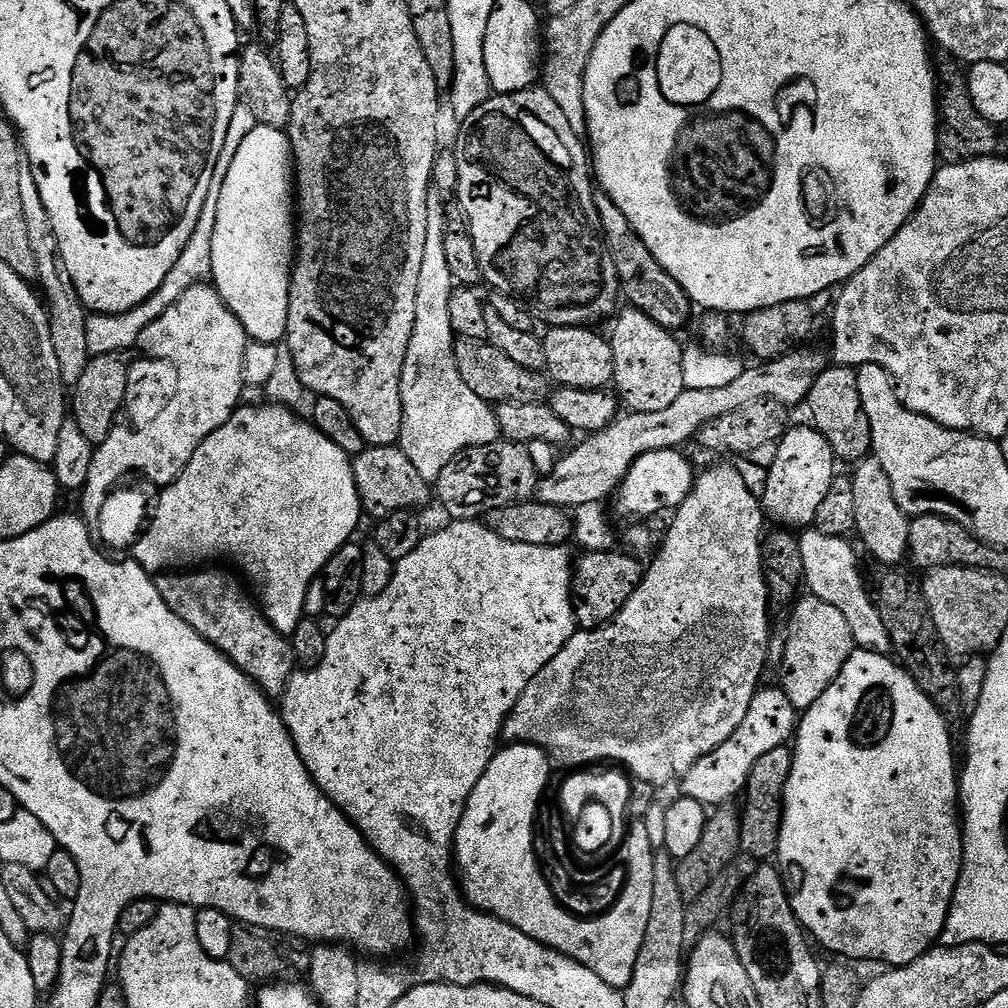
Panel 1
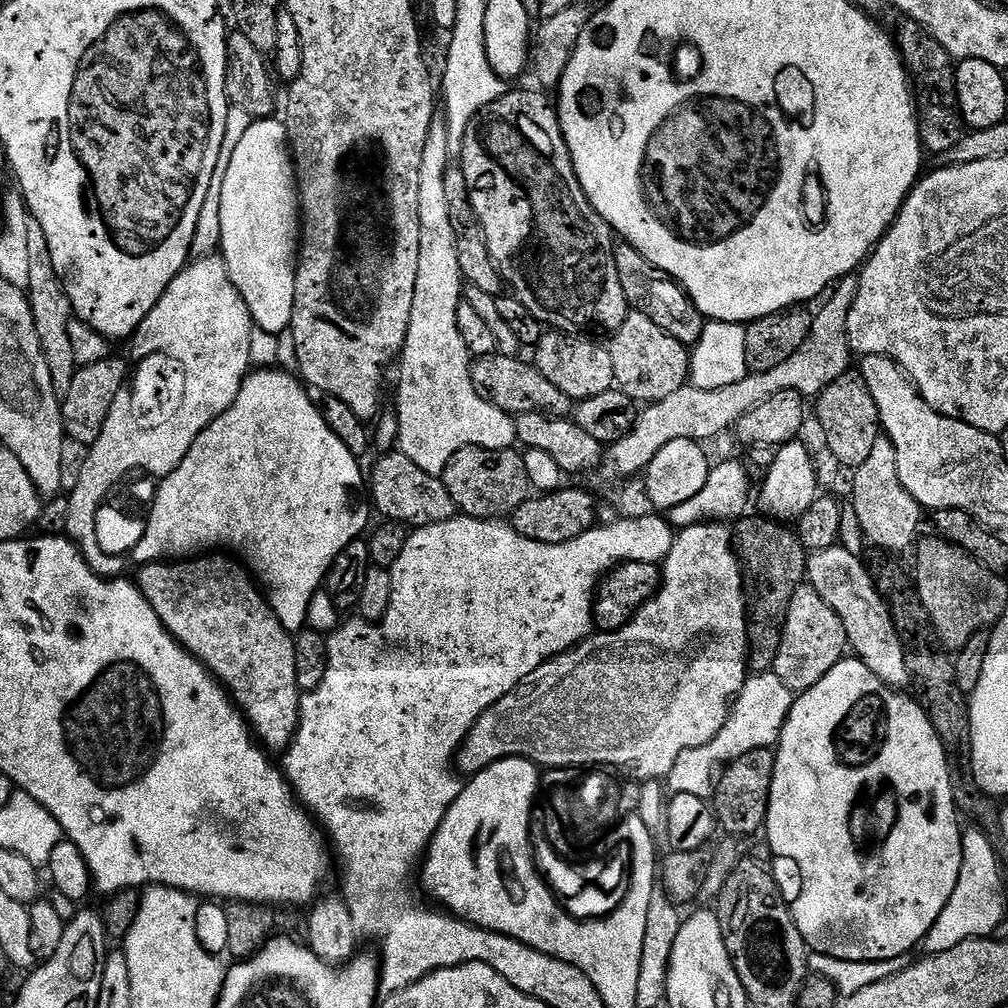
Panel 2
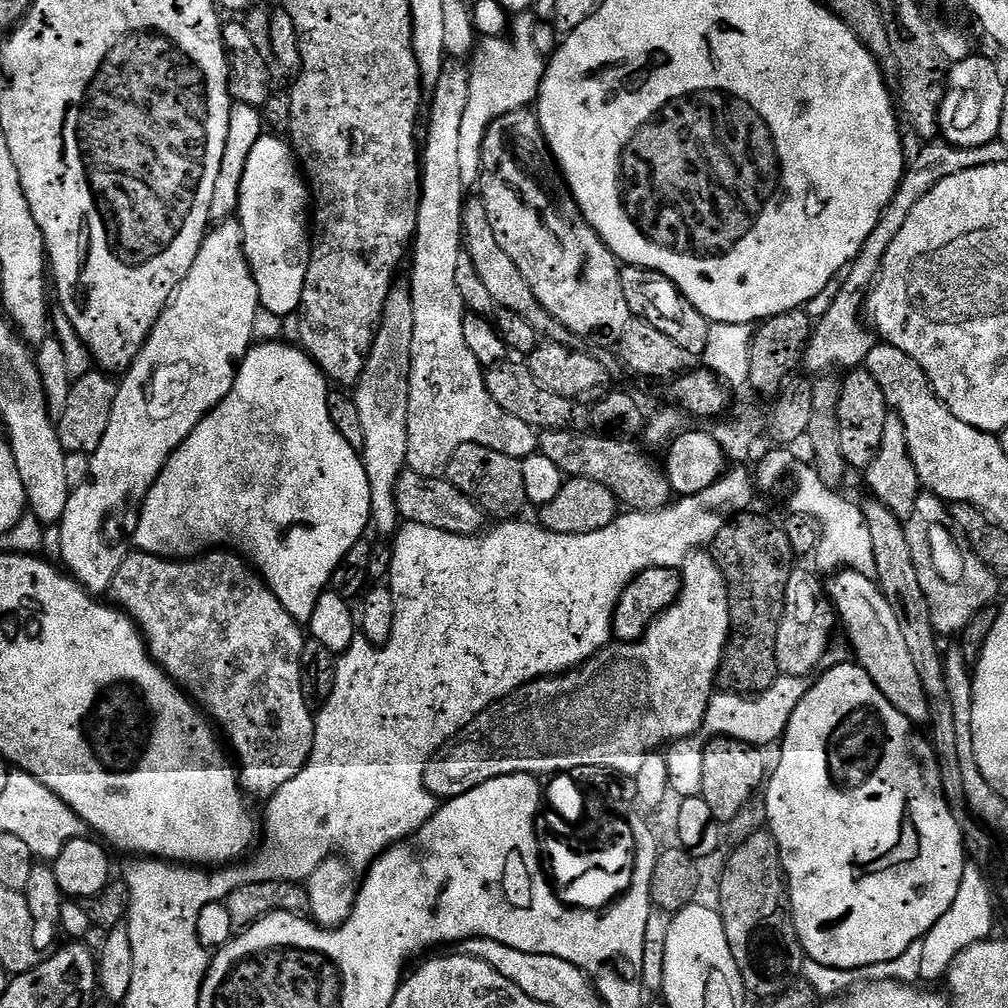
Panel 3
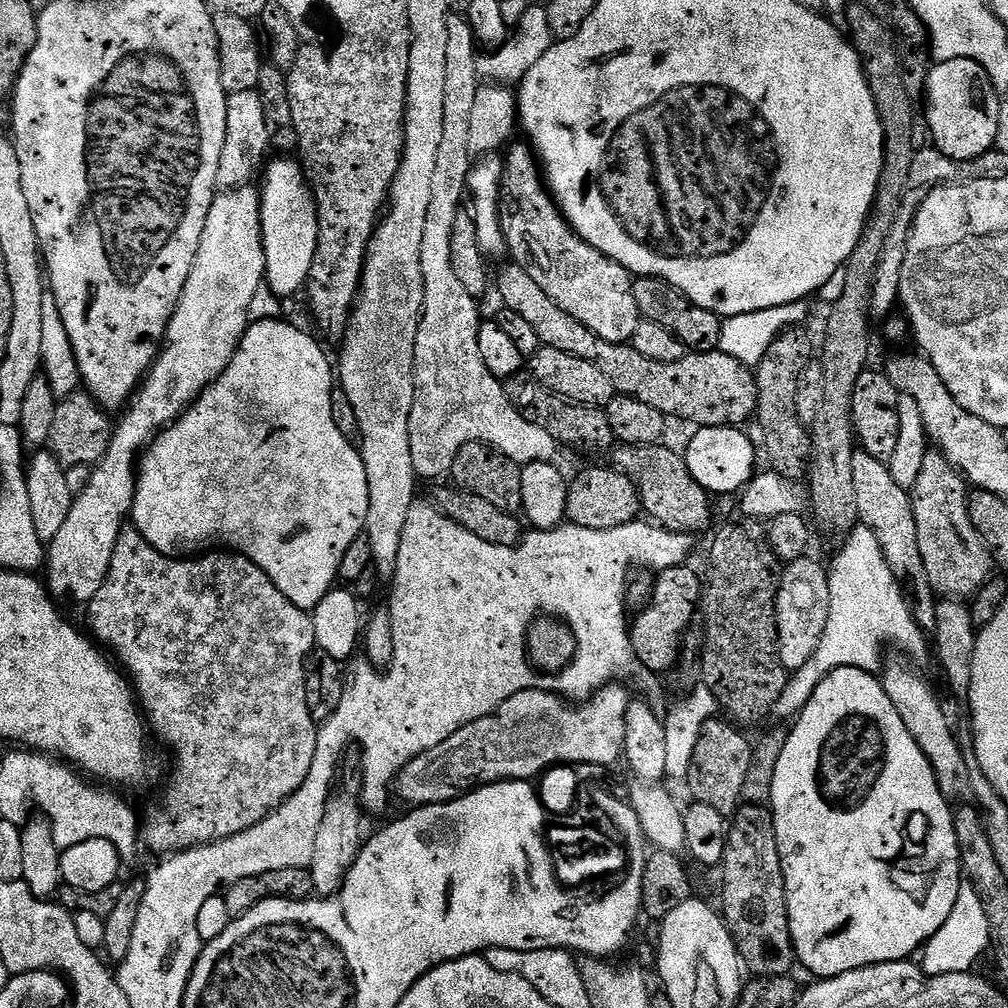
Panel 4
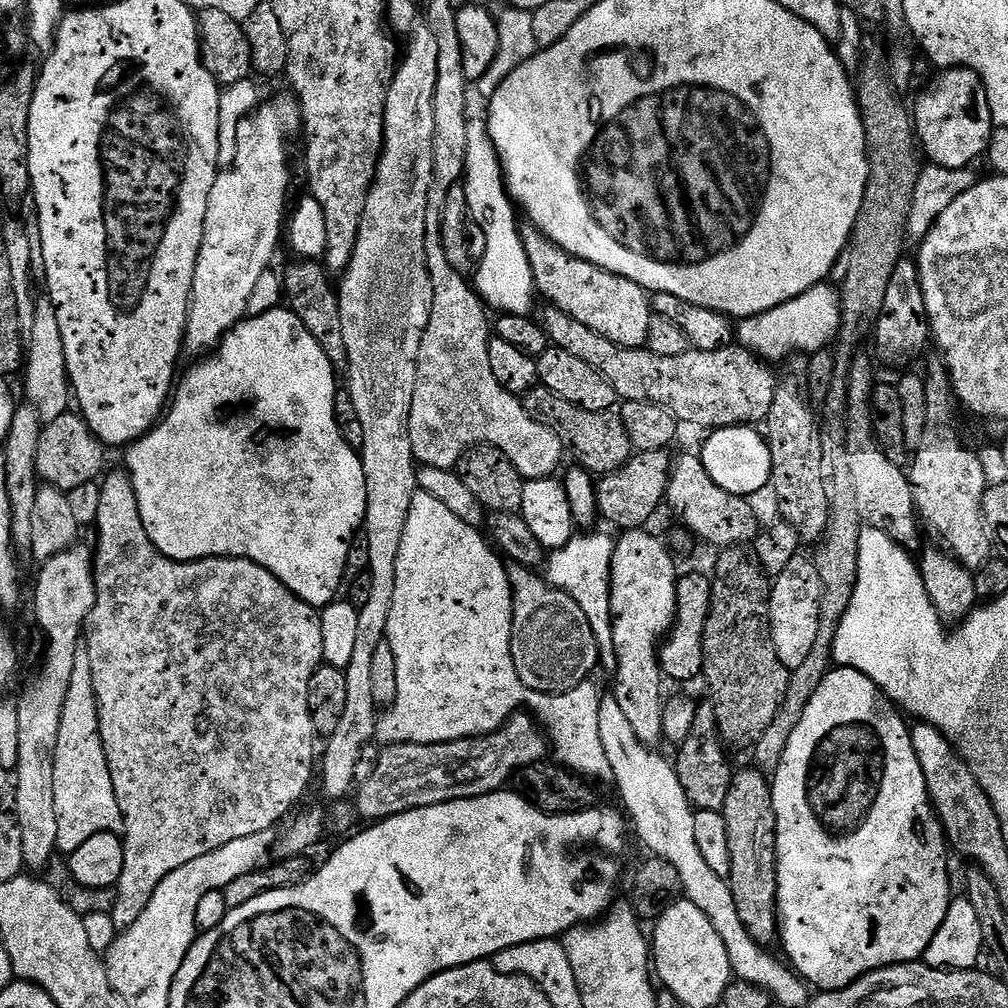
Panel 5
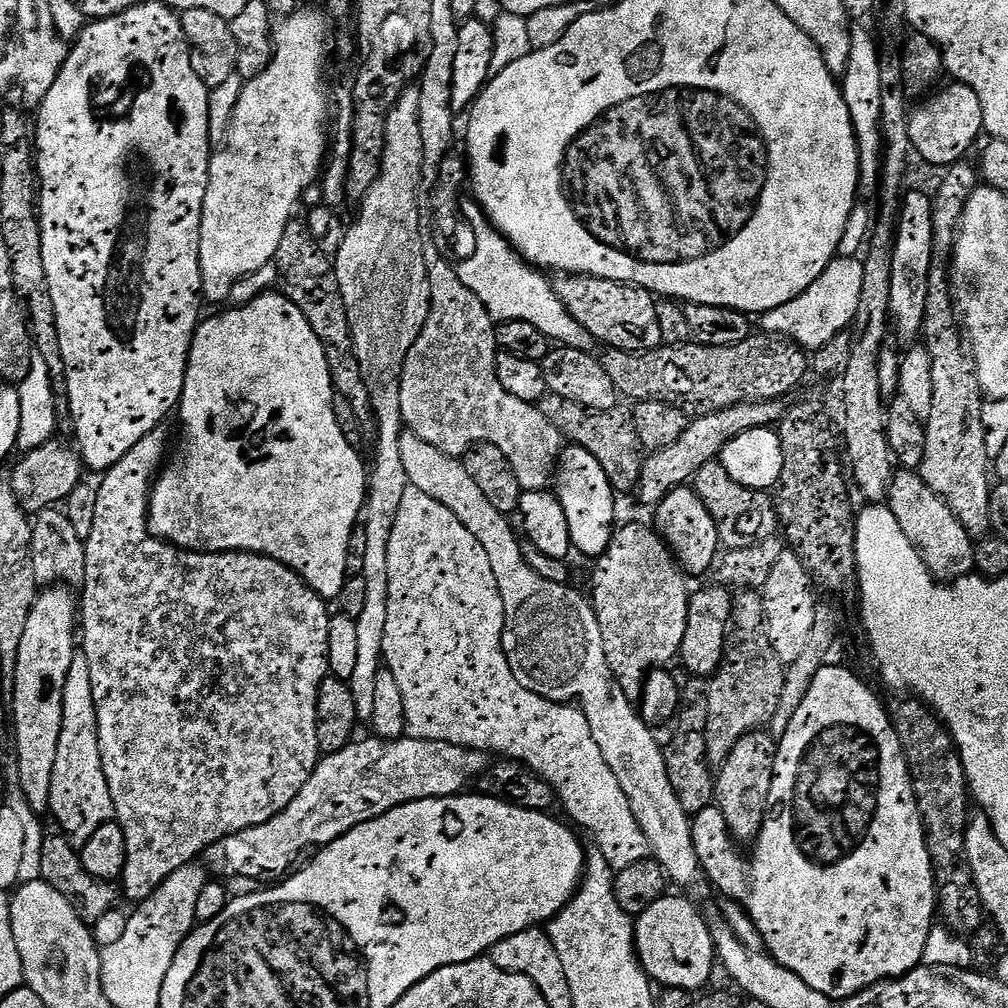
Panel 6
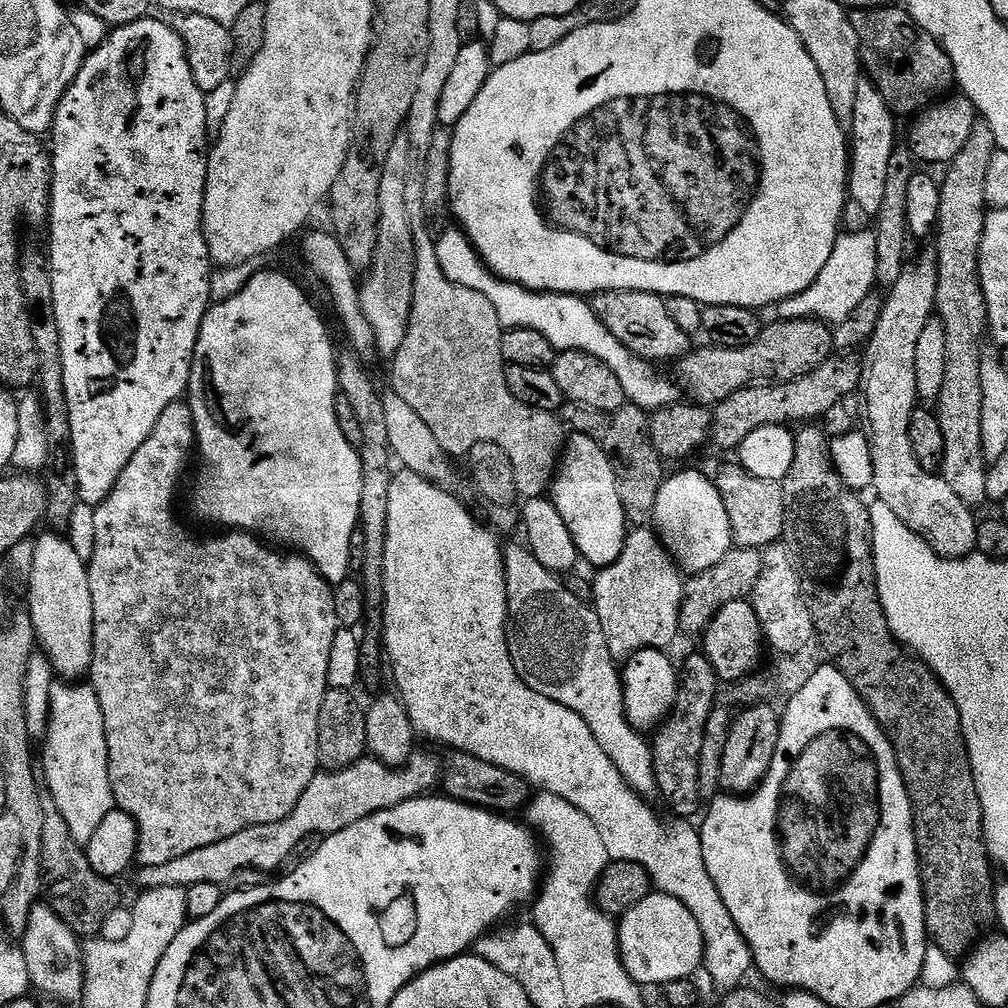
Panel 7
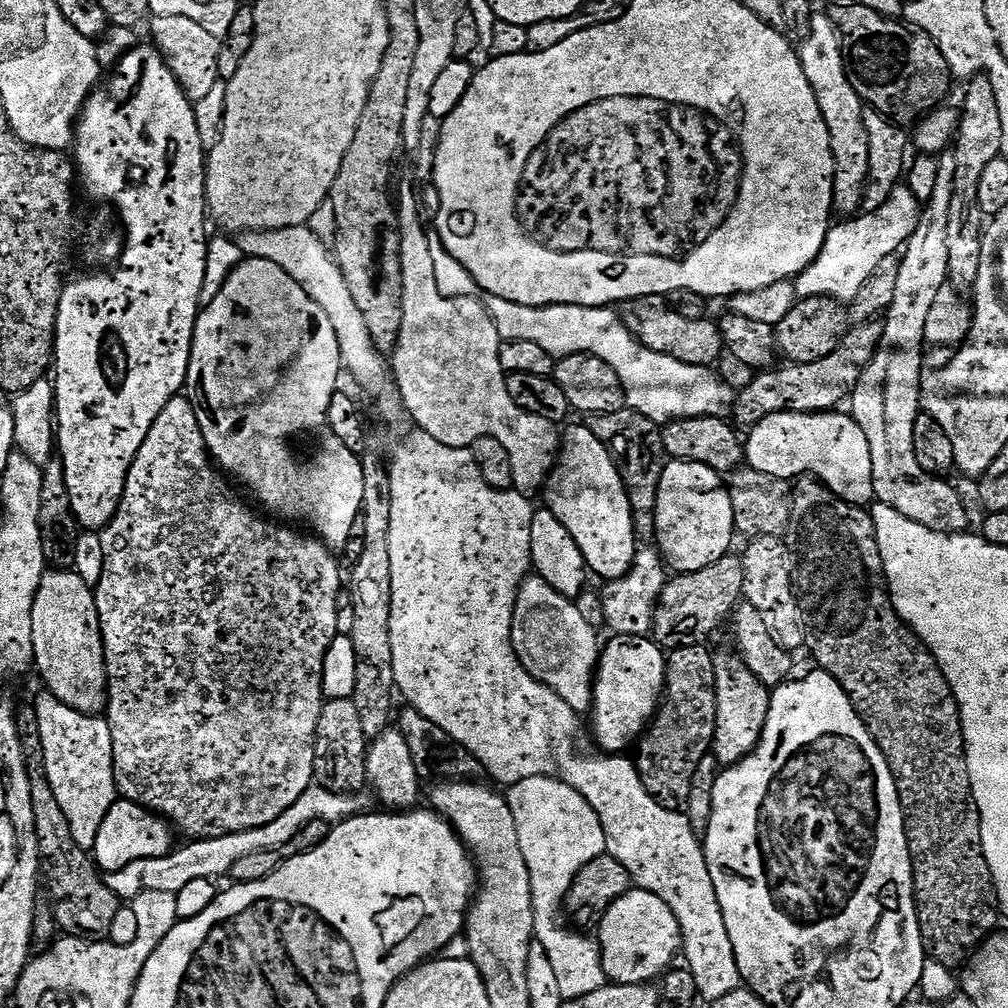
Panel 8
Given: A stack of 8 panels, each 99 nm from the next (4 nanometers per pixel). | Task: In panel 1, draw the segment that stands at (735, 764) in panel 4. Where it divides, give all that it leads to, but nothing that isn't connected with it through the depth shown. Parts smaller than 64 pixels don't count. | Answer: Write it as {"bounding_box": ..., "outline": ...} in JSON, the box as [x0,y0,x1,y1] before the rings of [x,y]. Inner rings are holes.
{"bounding_box":[740,748,792,862],"outline":[[[792,748],[770,750],[758,758],[758,766],[750,770],[750,778],[742,793],[744,812],[740,816],[740,852],[755,862],[768,862],[777,855],[780,846],[780,821],[784,819],[784,791],[792,769]]]}

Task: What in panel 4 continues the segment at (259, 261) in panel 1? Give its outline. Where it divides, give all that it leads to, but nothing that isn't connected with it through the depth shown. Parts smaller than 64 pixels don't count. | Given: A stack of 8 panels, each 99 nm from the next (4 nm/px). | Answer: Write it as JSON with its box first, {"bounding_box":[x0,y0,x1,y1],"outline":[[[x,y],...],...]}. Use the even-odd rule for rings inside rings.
{"bounding_box":[259,159,318,297],"outline":[[[295,159],[292,160],[272,160],[267,161],[264,172],[264,188],[259,189],[260,193],[260,238],[264,242],[264,279],[266,286],[276,297],[295,297],[308,283],[310,266],[314,262],[314,250],[318,246],[318,214],[316,213],[316,200],[312,196],[312,189],[308,186],[308,179],[304,176],[304,169],[300,167]]]}

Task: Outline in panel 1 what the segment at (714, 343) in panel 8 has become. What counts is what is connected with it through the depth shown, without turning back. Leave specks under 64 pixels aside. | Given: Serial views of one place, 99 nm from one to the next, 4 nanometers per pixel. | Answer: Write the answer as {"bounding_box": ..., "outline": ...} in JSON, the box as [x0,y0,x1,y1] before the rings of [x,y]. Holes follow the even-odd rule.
{"bounding_box":[454,86,622,326],"outline":[[[542,86],[493,94],[478,110],[463,117],[461,124],[464,125],[454,145],[458,158],[454,196],[460,199],[460,208],[468,219],[466,227],[478,254],[483,283],[497,288],[504,296],[513,296],[544,326],[599,325],[599,320],[606,319],[616,303],[621,303],[622,293],[615,264],[604,243],[604,231],[600,229],[585,141],[570,130],[566,114]]]}

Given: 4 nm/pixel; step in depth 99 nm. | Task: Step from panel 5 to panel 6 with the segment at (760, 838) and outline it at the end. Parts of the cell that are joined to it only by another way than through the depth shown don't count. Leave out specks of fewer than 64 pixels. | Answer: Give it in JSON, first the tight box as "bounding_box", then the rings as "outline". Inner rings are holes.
{"bounding_box":[715,730,777,842],"outline":[[[757,730],[746,734],[738,742],[738,746],[730,750],[730,758],[726,758],[715,777],[715,807],[719,808],[722,818],[726,818],[728,831],[737,841],[752,842],[760,835],[769,809],[768,799],[774,782],[777,747],[777,737],[773,736],[771,731]]]}

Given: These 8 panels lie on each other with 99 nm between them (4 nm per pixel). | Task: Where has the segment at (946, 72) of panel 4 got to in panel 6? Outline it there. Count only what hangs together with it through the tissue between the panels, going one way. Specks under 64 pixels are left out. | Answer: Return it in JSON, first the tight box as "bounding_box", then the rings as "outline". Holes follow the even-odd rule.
{"bounding_box":[908,82,984,166],"outline":[[[959,82],[949,85],[949,88],[941,87],[935,94],[929,95],[923,101],[925,104],[917,112],[915,109],[908,118],[913,153],[928,164],[951,166],[961,163],[967,157],[964,155],[971,150],[972,143],[984,132],[982,102],[978,102],[978,94]]]}

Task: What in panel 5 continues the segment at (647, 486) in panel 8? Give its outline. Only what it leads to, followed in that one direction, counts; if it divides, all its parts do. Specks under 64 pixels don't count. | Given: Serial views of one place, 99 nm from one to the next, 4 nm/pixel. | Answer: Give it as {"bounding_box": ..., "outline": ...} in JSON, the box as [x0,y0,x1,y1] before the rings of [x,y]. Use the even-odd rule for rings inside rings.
{"bounding_box":[522,386,634,474],"outline":[[[543,386],[523,393],[522,403],[535,420],[540,420],[550,430],[554,430],[556,437],[564,443],[565,449],[570,450],[571,455],[573,452],[580,459],[577,461],[593,474],[617,472],[634,455],[630,434],[626,432],[626,426],[615,411],[582,410],[574,406],[574,402],[558,398],[558,394]]]}

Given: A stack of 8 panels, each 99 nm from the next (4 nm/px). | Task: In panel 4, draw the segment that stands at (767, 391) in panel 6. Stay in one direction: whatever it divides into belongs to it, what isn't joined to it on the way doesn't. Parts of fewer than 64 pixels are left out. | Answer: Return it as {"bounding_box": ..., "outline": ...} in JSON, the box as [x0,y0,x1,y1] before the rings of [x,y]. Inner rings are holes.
{"bounding_box":[494,262,756,428],"outline":[[[515,262],[495,273],[494,292],[500,295],[500,304],[514,310],[530,322],[534,334],[538,334],[541,345],[554,350],[562,350],[566,354],[574,354],[574,358],[586,358],[586,362],[594,362],[610,382],[614,382],[617,393],[629,396],[638,402],[646,402],[646,406],[654,406],[665,418],[677,416],[680,420],[689,420],[692,426],[702,428],[731,428],[744,426],[756,415],[756,378],[753,369],[738,362],[738,358],[730,358],[730,354],[721,352],[694,352],[686,354],[678,362],[654,362],[650,358],[642,358],[631,343],[615,344],[598,338],[578,318],[570,318],[562,306],[558,306],[522,270]]]}

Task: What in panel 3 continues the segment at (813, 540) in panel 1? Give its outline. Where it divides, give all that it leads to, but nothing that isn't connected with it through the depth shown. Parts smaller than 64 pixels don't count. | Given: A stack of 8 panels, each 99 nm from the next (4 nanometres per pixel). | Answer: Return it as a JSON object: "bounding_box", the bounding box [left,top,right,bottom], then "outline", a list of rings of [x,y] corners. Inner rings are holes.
{"bounding_box":[830,570,930,722],"outline":[[[840,570],[836,576],[830,580],[830,595],[832,603],[836,605],[836,614],[841,625],[848,627],[848,640],[852,643],[852,648],[856,651],[855,663],[870,674],[874,686],[882,690],[882,694],[891,704],[902,714],[906,714],[909,720],[919,722],[927,721],[930,713],[928,710],[928,699],[926,690],[922,686],[922,678],[918,678],[918,670],[914,667],[914,661],[910,655],[910,650],[906,646],[906,637],[902,635],[902,629],[898,627],[898,618],[894,618],[894,610],[890,602],[884,596],[884,591],[867,571],[864,570]]]}

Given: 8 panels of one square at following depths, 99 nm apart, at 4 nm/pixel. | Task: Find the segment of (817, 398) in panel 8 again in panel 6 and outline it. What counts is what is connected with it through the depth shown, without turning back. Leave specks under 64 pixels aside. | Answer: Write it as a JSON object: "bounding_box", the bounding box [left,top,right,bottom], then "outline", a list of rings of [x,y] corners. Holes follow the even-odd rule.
{"bounding_box":[638,399,786,506],"outline":[[[783,399],[744,400],[729,408],[695,417],[682,434],[682,438],[678,438],[678,442],[670,442],[670,446],[651,453],[645,459],[638,485],[641,502],[649,506],[661,504],[666,494],[670,494],[676,488],[685,487],[695,477],[698,469],[706,466],[706,462],[717,459],[722,449],[734,442],[738,434],[746,434],[746,430],[755,428],[772,428],[779,425],[786,411],[784,403]]]}

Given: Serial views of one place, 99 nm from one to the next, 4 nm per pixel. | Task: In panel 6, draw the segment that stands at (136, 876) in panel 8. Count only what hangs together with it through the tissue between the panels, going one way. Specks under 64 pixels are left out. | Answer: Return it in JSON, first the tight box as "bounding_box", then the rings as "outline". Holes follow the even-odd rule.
{"bounding_box":[203,734,490,882],"outline":[[[375,734],[369,735],[369,737],[369,740],[357,739],[355,742],[347,744],[340,752],[327,753],[316,763],[314,774],[310,774],[306,786],[302,786],[302,790],[298,790],[298,798],[294,798],[294,802],[290,802],[290,806],[286,806],[286,810],[282,810],[282,814],[270,818],[270,822],[250,826],[238,834],[230,834],[226,838],[214,842],[214,846],[210,846],[204,851],[203,867],[211,875],[213,872],[216,875],[213,877],[216,878],[241,876],[242,878],[254,878],[258,882],[283,881],[293,867],[291,864],[311,844],[316,844],[315,846],[333,844],[342,834],[354,830],[354,826],[362,826],[362,822],[370,822],[403,804],[429,800],[430,798],[459,796],[467,789],[464,787],[471,780],[472,783],[479,781],[490,767],[489,753],[479,752],[473,748],[454,746],[450,742],[413,740],[411,738],[382,740]]]}

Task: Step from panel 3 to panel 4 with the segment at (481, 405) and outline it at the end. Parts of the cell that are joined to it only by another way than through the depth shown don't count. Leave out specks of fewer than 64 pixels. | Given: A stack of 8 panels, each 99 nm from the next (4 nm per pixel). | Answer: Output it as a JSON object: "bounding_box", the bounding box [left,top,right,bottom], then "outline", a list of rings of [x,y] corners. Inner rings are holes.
{"bounding_box":[410,15,558,480],"outline":[[[449,15],[446,22],[446,39],[449,41],[446,45],[446,102],[442,110],[442,146],[438,146],[438,166],[434,166],[434,186],[430,186],[430,210],[426,210],[426,230],[422,230],[422,278],[424,279],[424,312],[420,315],[420,325],[418,326],[418,334],[416,335],[416,345],[414,346],[414,366],[416,367],[416,389],[414,390],[414,410],[410,410],[410,458],[414,458],[414,470],[417,477],[428,480],[436,480],[439,476],[447,477],[454,466],[454,458],[458,454],[458,450],[467,444],[490,444],[496,451],[501,452],[506,458],[510,458],[518,465],[526,465],[530,463],[546,463],[557,459],[556,451],[558,445],[556,440],[550,434],[546,434],[546,430],[542,430],[542,426],[534,426],[534,422],[526,422],[526,418],[522,418],[522,414],[518,414],[518,410],[514,410],[514,406],[510,402],[510,398],[506,398],[504,393],[504,385],[501,381],[494,378],[494,374],[490,374],[490,370],[486,370],[486,362],[482,362],[482,353],[478,351],[478,330],[482,323],[482,315],[476,309],[478,304],[477,297],[466,294],[466,289],[458,283],[458,278],[454,275],[454,270],[450,270],[450,234],[454,228],[456,221],[456,213],[461,211],[462,204],[460,199],[465,199],[466,185],[468,183],[468,170],[470,167],[470,153],[468,151],[468,143],[470,142],[470,113],[474,110],[474,98],[480,92],[482,81],[478,75],[478,45],[476,36],[472,33],[472,27],[468,25],[467,19],[463,15]]]}

